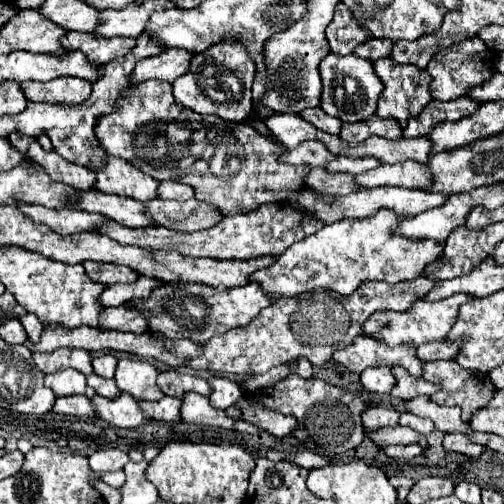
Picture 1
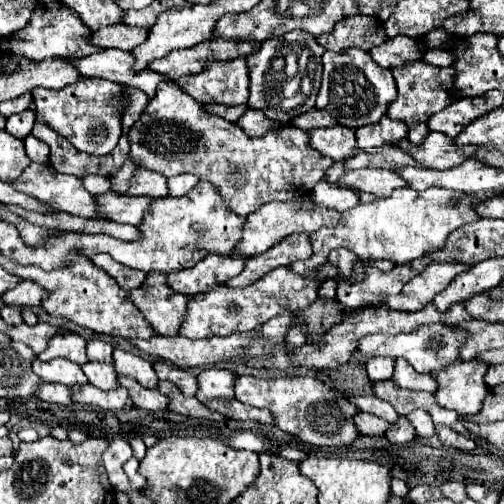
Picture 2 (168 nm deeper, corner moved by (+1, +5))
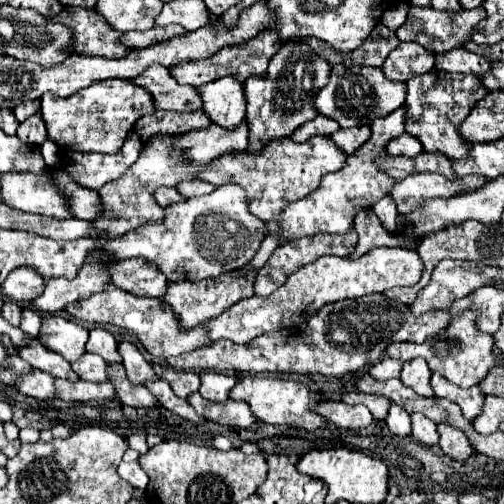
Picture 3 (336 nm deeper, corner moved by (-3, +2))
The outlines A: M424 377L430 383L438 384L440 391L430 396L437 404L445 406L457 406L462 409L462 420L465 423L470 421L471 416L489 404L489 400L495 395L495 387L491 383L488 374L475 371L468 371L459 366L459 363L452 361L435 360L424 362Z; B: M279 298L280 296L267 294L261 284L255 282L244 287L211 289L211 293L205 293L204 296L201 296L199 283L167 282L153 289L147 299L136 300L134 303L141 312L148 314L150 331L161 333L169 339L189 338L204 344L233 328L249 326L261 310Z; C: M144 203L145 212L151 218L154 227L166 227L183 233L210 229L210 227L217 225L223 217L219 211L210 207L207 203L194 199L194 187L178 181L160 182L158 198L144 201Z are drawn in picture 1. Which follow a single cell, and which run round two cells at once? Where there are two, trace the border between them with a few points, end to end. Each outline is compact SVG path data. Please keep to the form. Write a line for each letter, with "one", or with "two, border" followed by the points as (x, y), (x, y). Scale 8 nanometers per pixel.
A: one
B: one
C: two, border (157, 198), (177, 200), (193, 198)

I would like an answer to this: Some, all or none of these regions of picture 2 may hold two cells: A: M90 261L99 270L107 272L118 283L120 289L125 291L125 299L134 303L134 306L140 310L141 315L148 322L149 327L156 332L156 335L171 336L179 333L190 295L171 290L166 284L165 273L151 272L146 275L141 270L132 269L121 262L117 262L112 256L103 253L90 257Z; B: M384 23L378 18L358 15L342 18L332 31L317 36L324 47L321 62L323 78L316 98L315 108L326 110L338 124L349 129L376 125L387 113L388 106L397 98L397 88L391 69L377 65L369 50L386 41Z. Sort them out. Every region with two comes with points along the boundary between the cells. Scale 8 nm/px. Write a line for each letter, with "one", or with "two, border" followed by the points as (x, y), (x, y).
A: two, border (147, 275), (142, 286), (125, 291)
B: two, border (325, 51), (341, 51), (352, 46), (368, 51)

